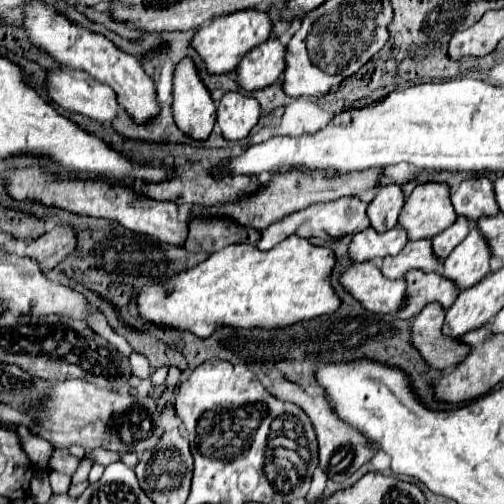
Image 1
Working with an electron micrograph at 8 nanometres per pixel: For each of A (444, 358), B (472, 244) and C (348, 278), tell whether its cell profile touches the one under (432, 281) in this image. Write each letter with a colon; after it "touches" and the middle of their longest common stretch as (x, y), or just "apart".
A: touches (426, 304)
B: touches (448, 281)
C: touches (405, 295)

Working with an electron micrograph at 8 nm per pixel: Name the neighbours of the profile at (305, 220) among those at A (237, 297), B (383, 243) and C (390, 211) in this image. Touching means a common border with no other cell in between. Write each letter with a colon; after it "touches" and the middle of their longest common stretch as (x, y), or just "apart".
A: touches (280, 242)
B: touches (359, 231)
C: touches (366, 216)

